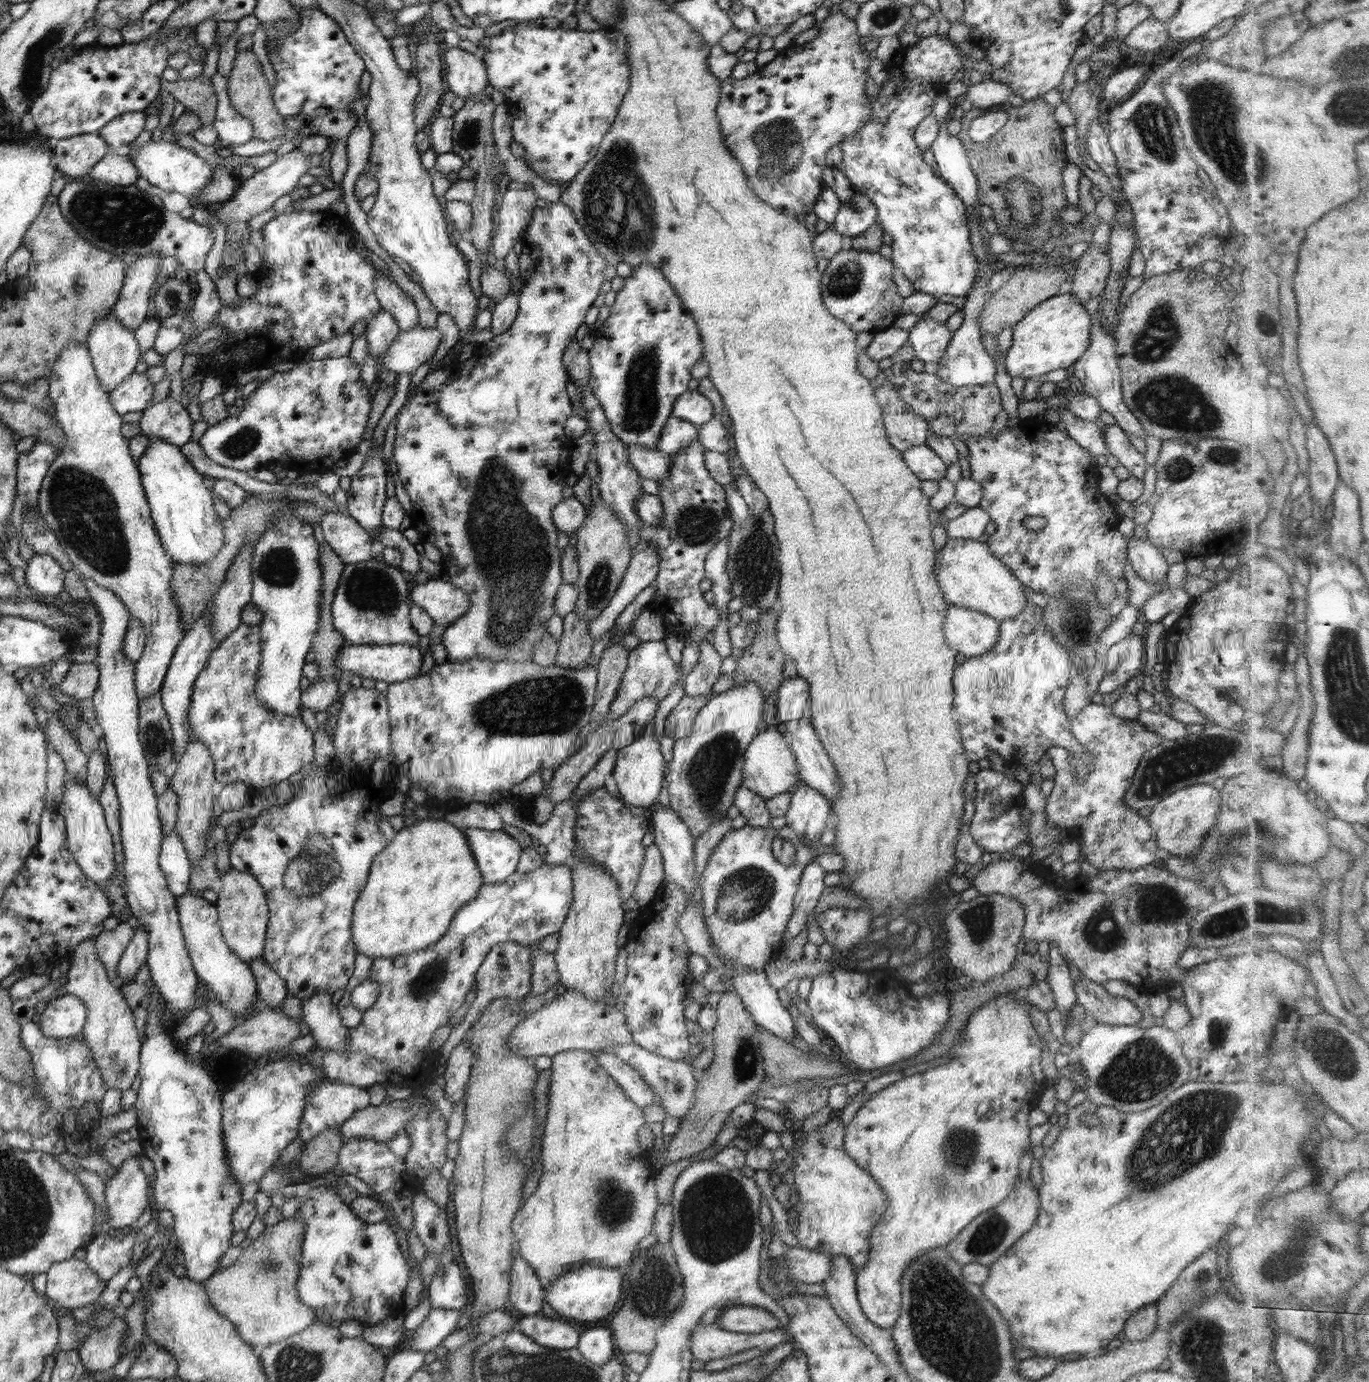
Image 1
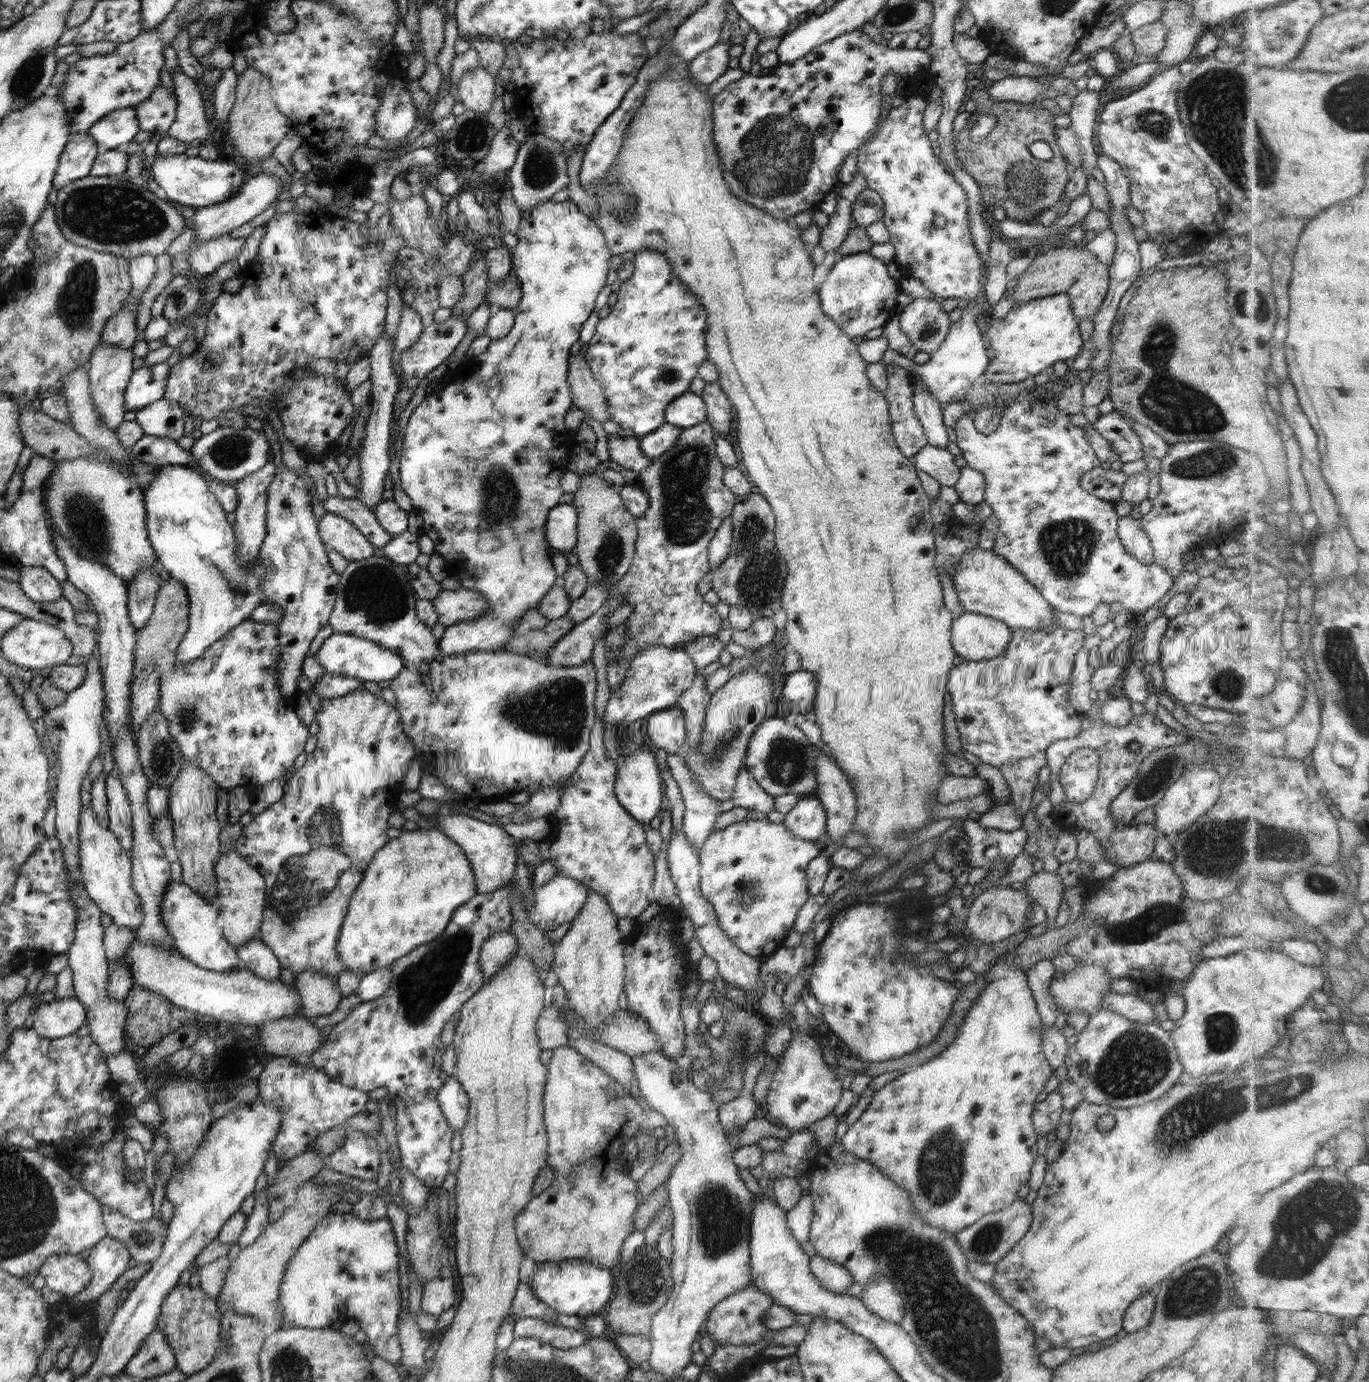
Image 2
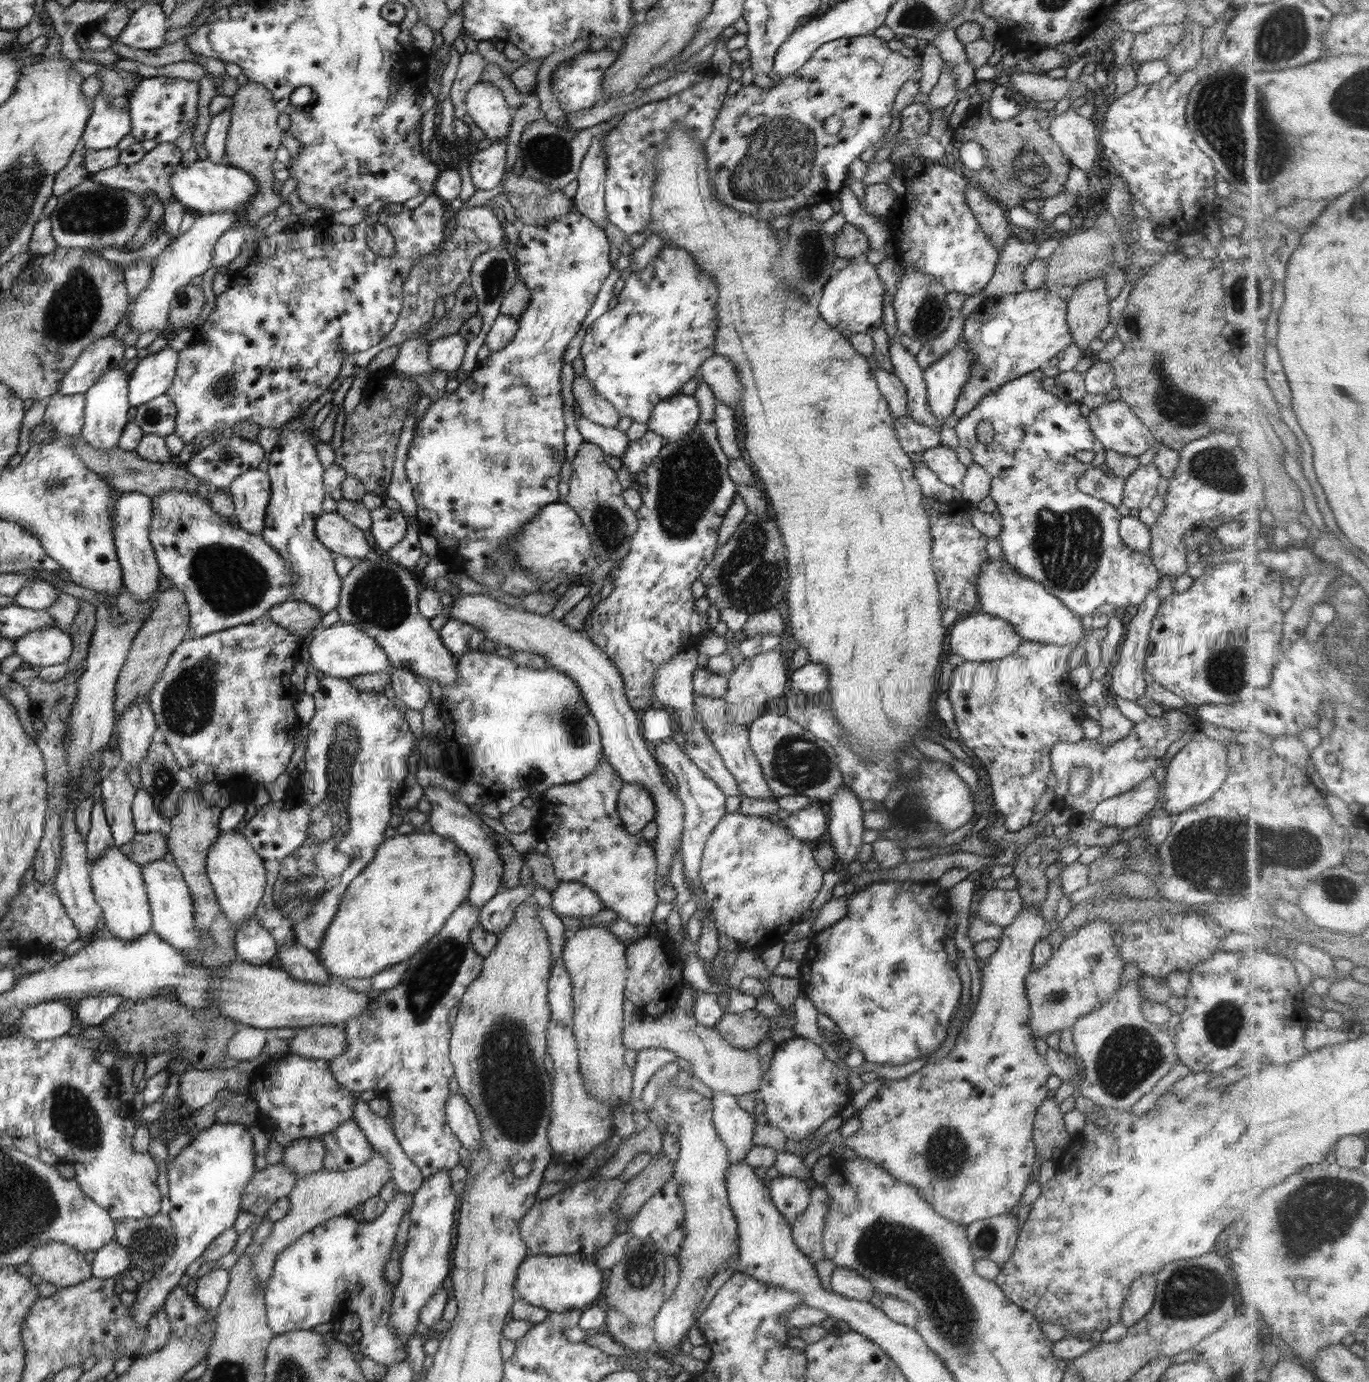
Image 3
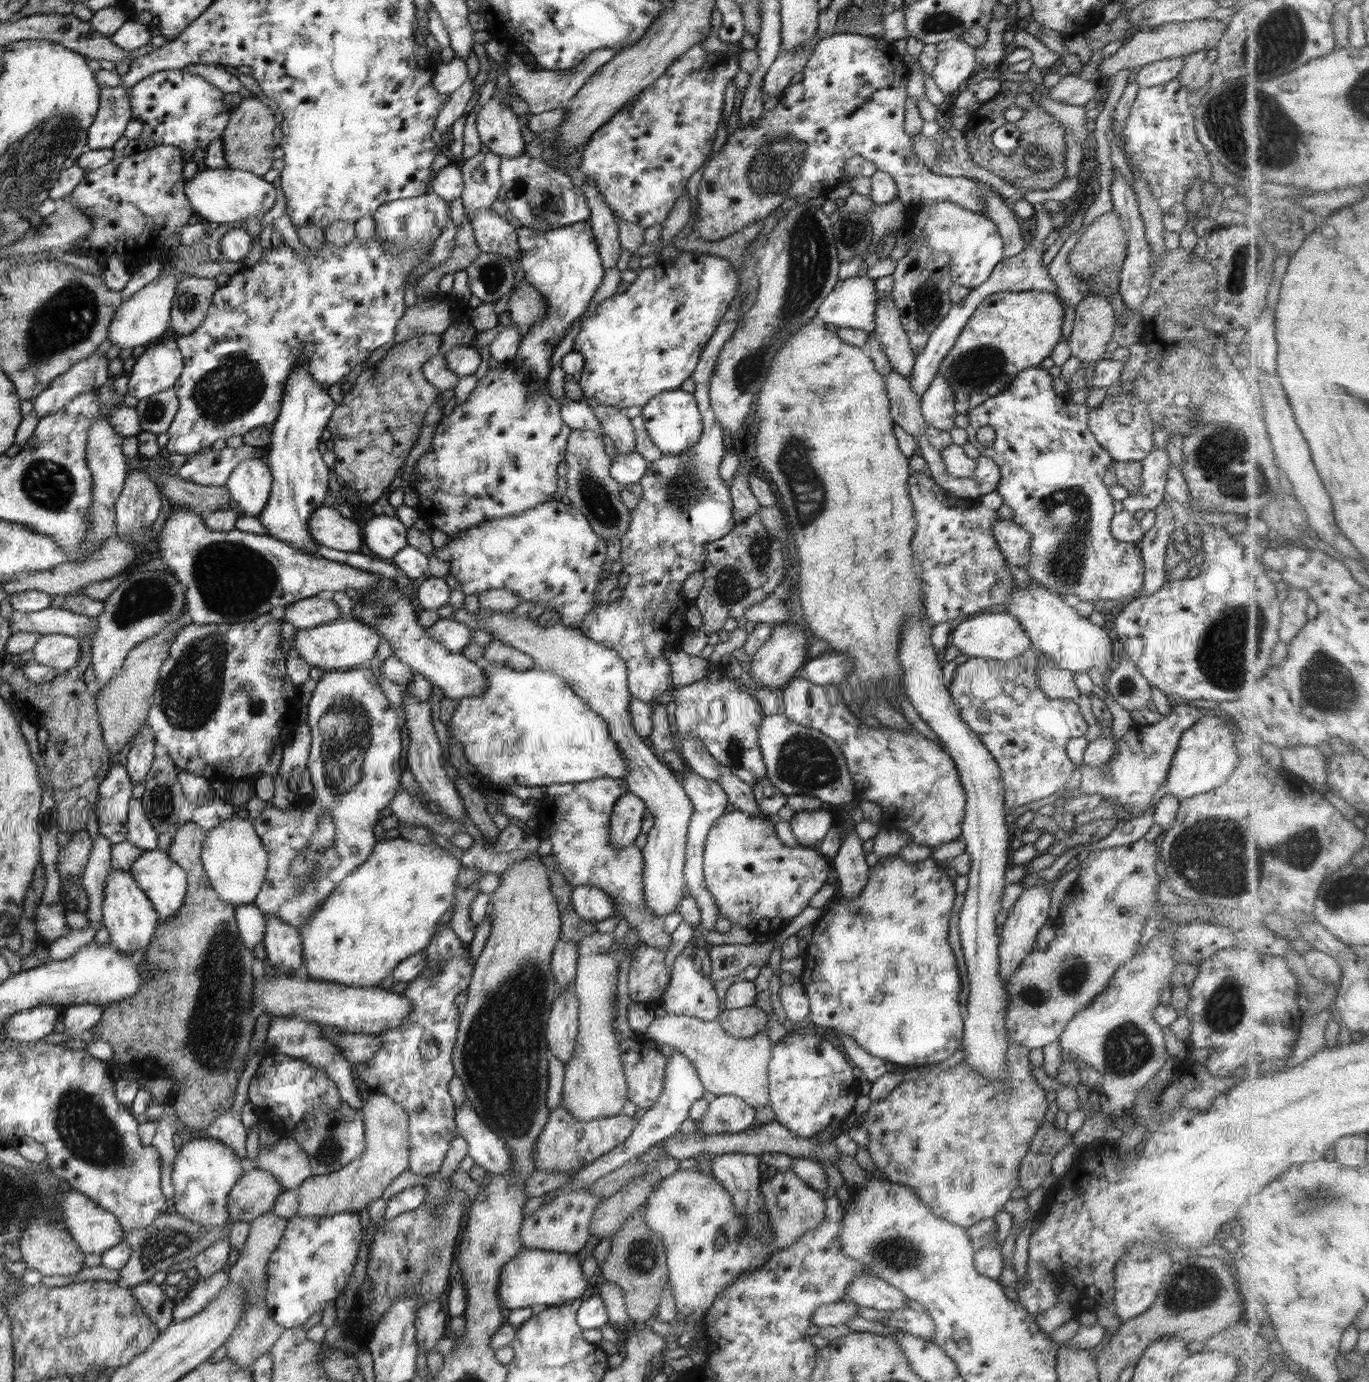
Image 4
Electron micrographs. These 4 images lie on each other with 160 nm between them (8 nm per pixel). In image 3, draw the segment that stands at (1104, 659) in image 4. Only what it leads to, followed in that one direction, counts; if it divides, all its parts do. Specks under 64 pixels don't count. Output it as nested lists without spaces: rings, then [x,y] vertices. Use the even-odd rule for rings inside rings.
[[[990,558],[983,562],[978,578],[979,606],[984,613],[1007,620],[1023,640],[1066,647],[1084,643],[1084,625],[1071,608],[1056,598],[1043,584],[1016,572],[1005,560]]]

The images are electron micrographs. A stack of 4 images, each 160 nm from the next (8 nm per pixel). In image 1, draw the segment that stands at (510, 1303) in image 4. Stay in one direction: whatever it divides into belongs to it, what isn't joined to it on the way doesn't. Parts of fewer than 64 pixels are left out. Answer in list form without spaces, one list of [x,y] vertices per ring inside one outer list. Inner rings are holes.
[[[596,1265],[576,1266],[572,1270],[563,1272],[546,1288],[544,1300],[552,1306],[560,1316],[567,1316],[580,1322],[594,1322],[606,1318],[608,1314],[620,1308],[620,1290],[622,1290],[622,1276],[616,1268],[600,1267]]]

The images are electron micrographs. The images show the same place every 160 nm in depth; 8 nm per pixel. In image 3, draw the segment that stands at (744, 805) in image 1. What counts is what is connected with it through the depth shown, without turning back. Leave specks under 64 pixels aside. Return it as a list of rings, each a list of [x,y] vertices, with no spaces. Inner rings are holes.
[[[695,694],[693,698],[693,707],[698,711],[699,722],[704,727],[708,738],[713,742],[718,754],[723,758],[728,772],[734,776],[738,782],[738,787],[742,789],[743,796],[753,799],[776,799],[773,792],[768,787],[762,768],[752,747],[750,746],[749,734],[746,725],[731,723],[728,720],[728,704],[721,698],[710,698],[710,696],[700,696]]]

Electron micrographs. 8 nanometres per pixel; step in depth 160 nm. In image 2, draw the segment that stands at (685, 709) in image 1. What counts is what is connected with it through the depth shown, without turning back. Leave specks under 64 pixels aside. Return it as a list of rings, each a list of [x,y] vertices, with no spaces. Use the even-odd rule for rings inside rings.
[[[678,706],[652,714],[646,724],[650,742],[667,753],[675,753],[684,747],[686,733],[684,711]]]

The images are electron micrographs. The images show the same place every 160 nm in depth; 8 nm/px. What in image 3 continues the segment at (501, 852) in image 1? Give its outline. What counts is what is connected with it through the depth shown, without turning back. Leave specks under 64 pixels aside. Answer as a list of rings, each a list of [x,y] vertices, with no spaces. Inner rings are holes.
[[[436,786],[423,788],[423,795],[432,805],[428,821],[434,833],[454,841],[470,858],[473,866],[473,879],[467,899],[472,906],[483,908],[491,898],[499,893],[503,879],[504,863],[497,851],[496,832],[488,827],[480,817],[470,810],[469,805],[458,800],[452,793]]]

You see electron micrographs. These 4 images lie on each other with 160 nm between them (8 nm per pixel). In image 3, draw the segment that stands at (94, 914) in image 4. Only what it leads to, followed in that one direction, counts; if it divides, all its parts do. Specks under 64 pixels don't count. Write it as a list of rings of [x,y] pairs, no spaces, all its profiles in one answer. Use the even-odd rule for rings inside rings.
[[[98,801],[92,808],[91,827],[85,838],[85,843],[87,844],[87,857],[89,860],[98,858],[107,851],[107,848],[112,848],[115,845],[102,801]]]

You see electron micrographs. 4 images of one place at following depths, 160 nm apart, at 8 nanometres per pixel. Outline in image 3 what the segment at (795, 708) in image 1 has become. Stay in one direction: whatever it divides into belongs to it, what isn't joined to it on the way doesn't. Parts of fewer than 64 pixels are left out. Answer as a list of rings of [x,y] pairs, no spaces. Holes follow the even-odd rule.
[[[808,662],[793,671],[788,687],[794,692],[816,696],[828,688],[828,668],[824,668],[824,664]]]

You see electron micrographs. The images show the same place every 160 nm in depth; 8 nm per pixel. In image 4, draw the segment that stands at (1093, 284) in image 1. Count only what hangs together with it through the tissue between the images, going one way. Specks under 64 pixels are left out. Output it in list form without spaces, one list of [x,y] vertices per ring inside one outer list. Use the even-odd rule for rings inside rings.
[[[1089,292],[1075,309],[1074,326],[1067,341],[1071,354],[1085,364],[1101,361],[1106,344],[1111,341],[1116,321],[1111,302]]]

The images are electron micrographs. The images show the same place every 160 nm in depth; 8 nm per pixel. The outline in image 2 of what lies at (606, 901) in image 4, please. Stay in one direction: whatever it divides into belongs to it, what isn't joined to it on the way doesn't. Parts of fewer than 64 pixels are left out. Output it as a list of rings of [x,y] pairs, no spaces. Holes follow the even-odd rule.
[[[557,874],[546,884],[533,884],[530,901],[524,901],[524,895],[517,888],[516,881],[496,892],[486,894],[477,893],[468,902],[460,905],[454,912],[452,919],[440,937],[416,947],[402,959],[392,964],[393,979],[388,990],[370,1002],[361,1002],[346,1019],[337,1022],[325,1043],[308,1058],[292,1057],[299,1065],[319,1068],[329,1074],[336,1082],[348,1088],[355,1088],[364,1092],[372,1092],[375,1088],[386,1086],[392,1104],[396,1106],[396,1144],[400,1149],[402,1165],[412,1171],[412,1176],[422,1180],[430,1188],[440,1188],[446,1176],[451,1172],[448,1161],[452,1156],[452,1127],[448,1125],[446,1117],[437,1101],[437,1094],[445,1083],[442,1075],[442,1056],[446,1045],[442,1042],[441,1034],[446,1023],[455,1012],[476,992],[485,982],[485,976],[479,963],[479,952],[483,940],[498,931],[508,931],[511,928],[511,902],[518,899],[526,910],[526,916],[534,921],[544,932],[558,928],[560,924],[574,921],[588,900],[589,887],[581,882]]]

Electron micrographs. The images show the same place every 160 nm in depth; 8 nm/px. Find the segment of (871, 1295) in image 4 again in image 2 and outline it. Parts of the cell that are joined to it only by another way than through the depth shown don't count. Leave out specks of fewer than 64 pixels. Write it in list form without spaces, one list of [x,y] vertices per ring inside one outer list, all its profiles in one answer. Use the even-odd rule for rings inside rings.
[[[816,1255],[810,1258],[809,1265],[820,1284],[830,1292],[846,1292],[854,1284],[855,1280],[852,1274],[840,1264]]]

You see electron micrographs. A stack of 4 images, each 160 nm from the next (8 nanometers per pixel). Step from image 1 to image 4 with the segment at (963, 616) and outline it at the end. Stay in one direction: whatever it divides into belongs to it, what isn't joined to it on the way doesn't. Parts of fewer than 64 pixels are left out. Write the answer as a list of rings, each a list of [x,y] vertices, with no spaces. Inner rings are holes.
[[[1005,612],[971,616],[949,634],[949,642],[952,642],[952,646],[955,646],[961,654],[992,661],[1010,661],[1032,648],[1032,642],[1024,632],[1020,621],[1013,614]]]

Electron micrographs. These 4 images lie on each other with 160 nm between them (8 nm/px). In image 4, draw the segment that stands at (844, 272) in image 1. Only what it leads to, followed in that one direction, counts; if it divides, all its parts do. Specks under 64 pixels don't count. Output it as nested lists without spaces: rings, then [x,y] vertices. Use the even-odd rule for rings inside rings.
[[[863,273],[839,280],[818,307],[816,319],[822,324],[872,333],[875,329],[875,310],[880,300],[874,281]]]

